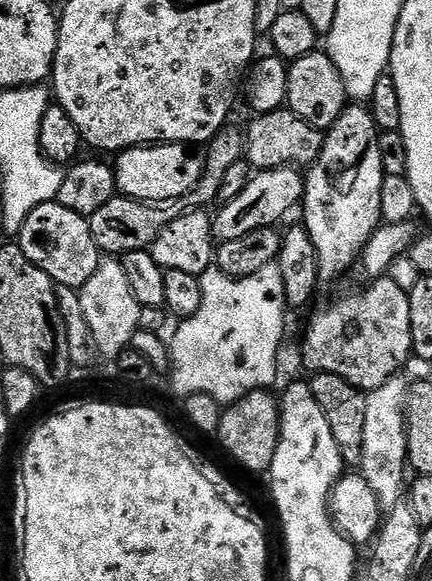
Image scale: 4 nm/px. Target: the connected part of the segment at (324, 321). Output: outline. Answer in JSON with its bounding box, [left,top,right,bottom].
[301,276,412,392]

